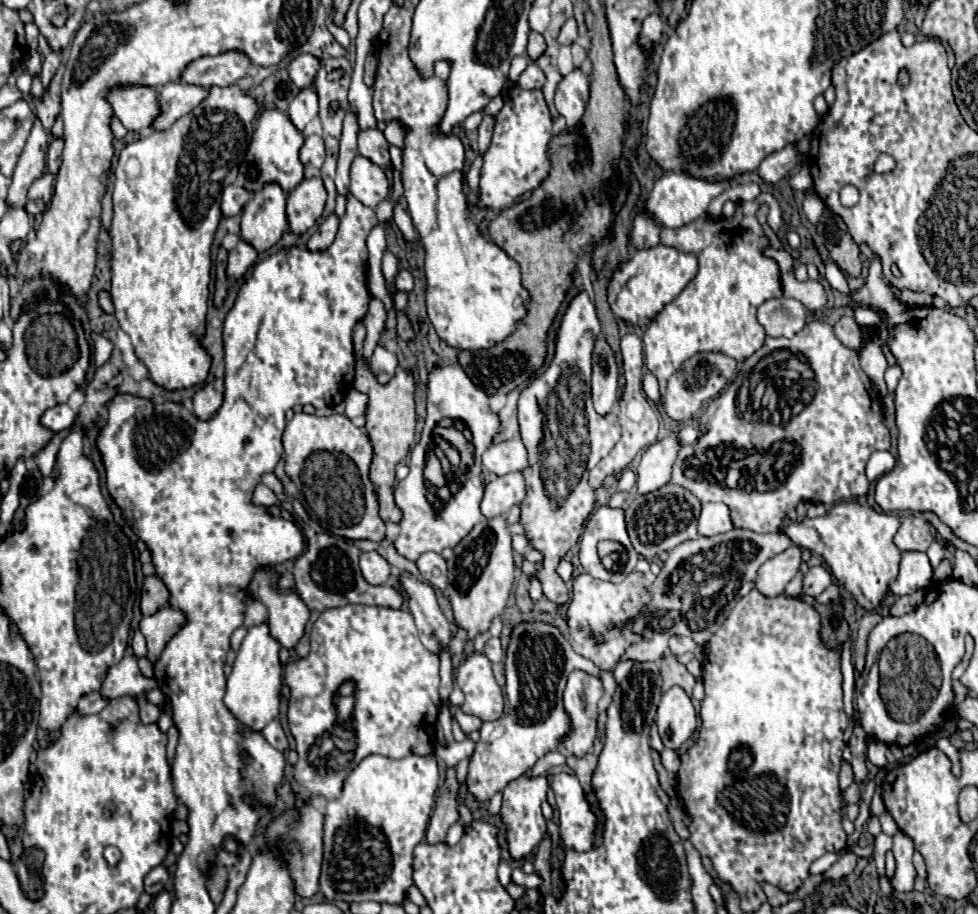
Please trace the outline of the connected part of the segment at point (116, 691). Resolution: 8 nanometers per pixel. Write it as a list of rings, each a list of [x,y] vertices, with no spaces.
[[[126,655],[118,665],[114,665],[108,671],[108,677],[102,683],[102,695],[106,699],[116,699],[122,695],[130,695],[136,699],[138,695],[144,695],[146,691],[150,691],[154,687],[156,687],[154,679],[142,677],[136,657]]]

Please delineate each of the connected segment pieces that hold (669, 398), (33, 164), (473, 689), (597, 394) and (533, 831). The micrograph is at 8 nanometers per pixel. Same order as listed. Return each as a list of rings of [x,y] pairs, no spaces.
[[[720,351],[696,353],[694,357],[690,357],[682,365],[680,371],[676,371],[668,379],[668,387],[666,387],[666,393],[662,397],[664,411],[674,421],[690,419],[708,399],[712,399],[714,395],[720,395],[724,391],[724,387],[734,379],[734,371],[736,371],[736,359],[732,359]]]
[[[36,117],[36,123],[30,131],[30,137],[26,141],[26,147],[18,159],[18,165],[12,175],[12,185],[8,189],[8,205],[24,207],[26,191],[32,185],[34,179],[40,179],[44,175],[46,165],[46,149],[48,149],[48,135]]]
[[[474,653],[464,659],[454,673],[454,681],[464,691],[462,711],[480,717],[482,721],[494,721],[502,717],[502,691],[492,675],[492,663],[488,657]]]
[[[604,339],[596,341],[592,353],[592,401],[598,415],[608,415],[618,403],[618,369],[614,353]]]
[[[522,775],[518,779],[514,779],[512,783],[506,785],[504,799],[502,799],[502,819],[508,823],[508,847],[510,847],[510,855],[512,859],[522,859],[526,855],[532,853],[532,849],[542,841],[544,833],[546,833],[546,819],[542,815],[542,801],[546,801],[549,789],[546,777],[528,777]]]

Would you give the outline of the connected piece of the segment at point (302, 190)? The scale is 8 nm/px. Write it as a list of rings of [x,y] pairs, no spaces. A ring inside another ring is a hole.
[[[320,177],[302,179],[300,185],[288,195],[286,213],[288,225],[294,233],[306,233],[322,217],[326,203],[326,189]]]

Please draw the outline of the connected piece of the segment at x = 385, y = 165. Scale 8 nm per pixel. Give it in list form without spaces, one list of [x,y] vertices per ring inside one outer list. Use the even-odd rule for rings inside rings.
[[[368,129],[358,133],[358,153],[368,157],[372,163],[376,163],[382,169],[392,169],[390,161],[390,145],[384,139],[382,131],[378,129]]]

